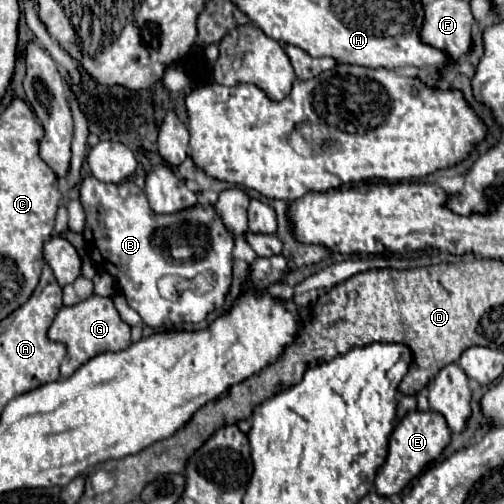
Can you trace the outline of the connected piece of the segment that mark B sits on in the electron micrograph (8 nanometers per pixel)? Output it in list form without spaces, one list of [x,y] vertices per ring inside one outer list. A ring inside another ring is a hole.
[[[94,176],[80,182],[80,202],[86,210],[84,240],[90,248],[92,260],[98,270],[106,270],[116,278],[120,292],[148,326],[162,328],[202,322],[208,312],[224,304],[232,282],[234,236],[224,226],[214,206],[204,206],[198,202],[174,214],[156,214],[150,208],[146,194],[134,184],[134,180],[104,184]],[[168,274],[178,274],[186,280],[204,274],[212,288],[206,294],[184,290],[178,302],[164,300],[158,294],[156,282]]]

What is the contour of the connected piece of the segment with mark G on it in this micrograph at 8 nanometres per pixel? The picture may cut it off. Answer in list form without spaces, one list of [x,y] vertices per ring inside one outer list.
[[[92,294],[90,298],[74,304],[74,306],[62,306],[60,312],[54,318],[54,324],[48,330],[48,336],[50,336],[50,340],[64,342],[66,348],[68,348],[66,358],[60,364],[62,376],[70,376],[88,358],[100,354],[104,350],[118,352],[118,350],[124,350],[132,344],[130,326],[126,322],[122,322],[122,318],[118,316],[112,298],[104,298],[104,296],[98,296],[98,294]]]

